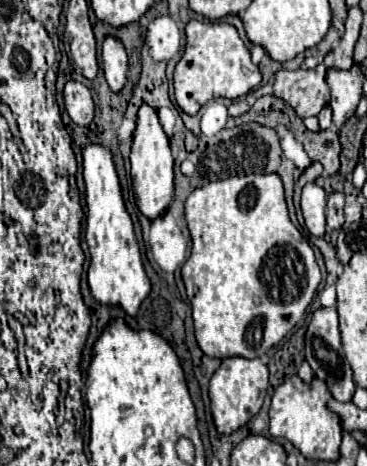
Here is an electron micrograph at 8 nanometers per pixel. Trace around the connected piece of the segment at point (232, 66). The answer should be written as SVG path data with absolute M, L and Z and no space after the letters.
M191 20L185 26L185 50L181 60L175 66L175 102L177 106L187 112L187 114L197 114L197 110L211 98L231 98L237 100L245 94L249 94L253 88L257 88L261 84L261 72L259 68L251 62L251 54L247 50L247 46L243 44L243 40L239 38L235 26L227 24L227 22L201 22L201 20Z

